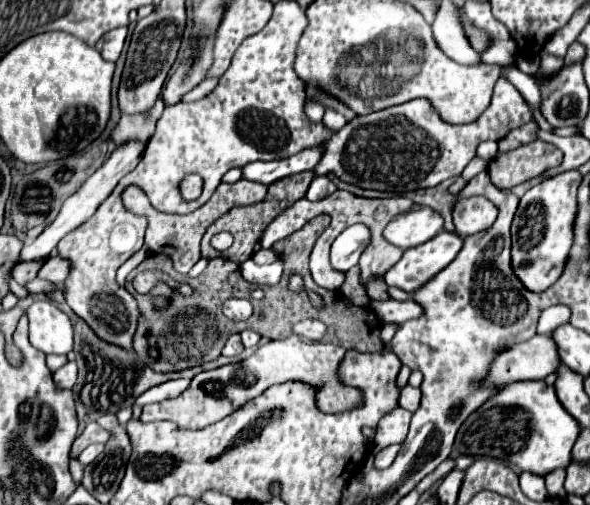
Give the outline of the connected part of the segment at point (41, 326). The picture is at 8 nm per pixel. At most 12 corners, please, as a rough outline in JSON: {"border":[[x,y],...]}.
{"border":[[53,303],[27,309],[29,341],[43,353],[73,349],[69,317]]}

